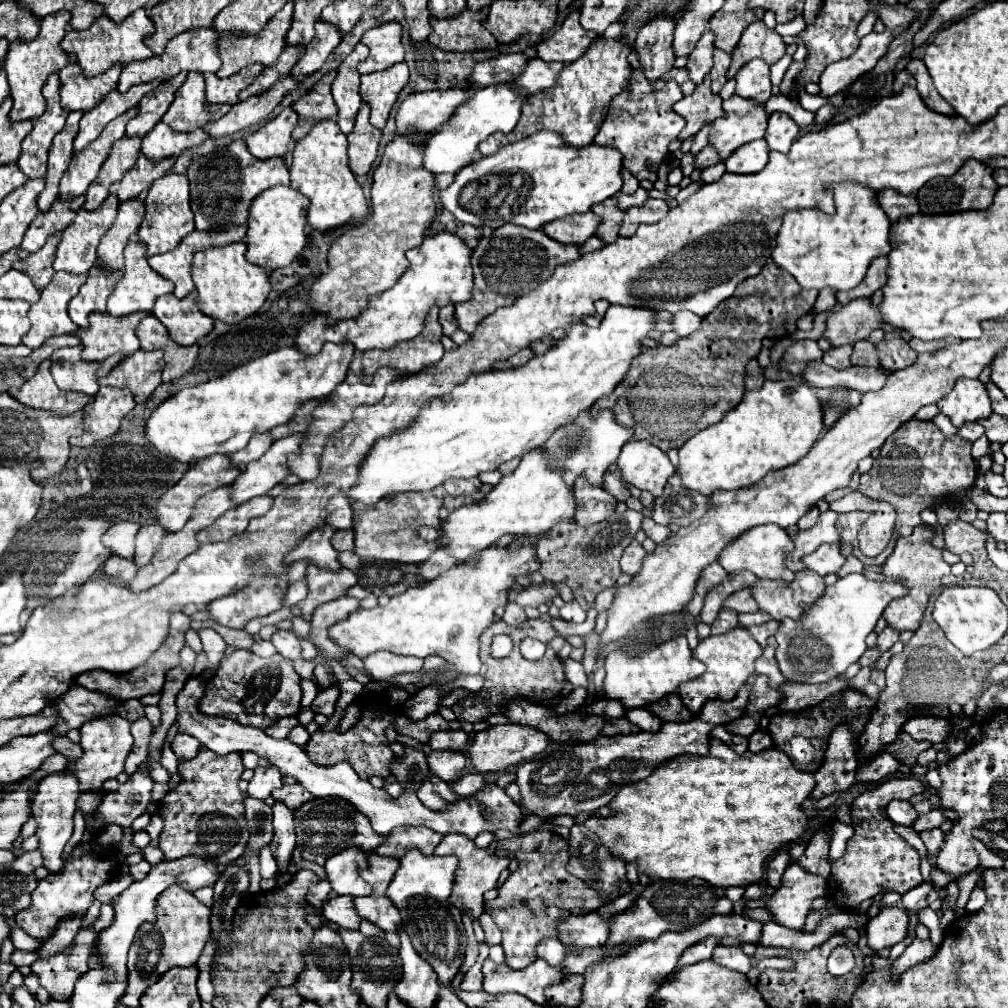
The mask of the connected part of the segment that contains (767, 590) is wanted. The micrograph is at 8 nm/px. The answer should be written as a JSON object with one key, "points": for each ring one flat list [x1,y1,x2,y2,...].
{"points":[[756,580,754,586,756,602,760,604,760,610,768,612,774,620,782,621,784,618,800,618,800,606,806,602,798,602,792,595,790,584,784,580]]}

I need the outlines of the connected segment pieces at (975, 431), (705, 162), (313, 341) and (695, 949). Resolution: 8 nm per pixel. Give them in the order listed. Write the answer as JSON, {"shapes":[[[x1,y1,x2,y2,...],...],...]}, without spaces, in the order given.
{"shapes":[[[970,422,970,424,962,426,962,428,958,428,958,436,966,438,970,442,974,442,976,438,980,438,982,434,984,434,984,428,980,424,976,424,976,422]],[[710,144,704,146,702,152,696,154,696,168,708,168,708,166,720,162,720,158,718,158,716,154,718,154,718,152,716,152,714,146,710,146]],[[440,232,436,236,426,236,424,242,418,248,408,250,408,262,410,266,406,268,406,272,396,280,396,284,382,292,380,296,370,300,368,310,364,310,364,314,360,314,356,318,348,318,348,320,338,320,336,324,328,324,328,316,326,314,314,314,298,332,294,338,294,346,298,348,298,352,302,352,304,356,312,356,318,354,322,344,326,342,334,342,334,344,346,344,350,342,354,346,356,352,366,352,372,348,378,350,388,350,392,346,396,346,402,340,412,340,414,336,418,336,424,328,424,320,430,312,432,306,446,306,450,302,464,302,470,296,472,290,472,266,470,266,470,248,454,234,450,232]],[[708,936,708,938,704,938,704,940,692,944,692,946,686,948,684,954,680,956,676,970,680,970,680,966,684,968,684,966,688,966,688,964,696,964,696,962,702,962,702,960,712,958,712,950,716,948,716,944,718,944,718,938,714,938,714,936]]]}

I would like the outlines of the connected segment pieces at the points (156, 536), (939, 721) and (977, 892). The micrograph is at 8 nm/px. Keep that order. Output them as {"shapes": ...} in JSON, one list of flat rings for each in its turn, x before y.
{"shapes":[[[148,524,148,526,140,528,140,532,136,536,136,554,134,554,136,566,146,566,152,562,158,546,166,534,168,534,168,530,162,528,160,524]],[[922,716,922,718,906,720,902,730,910,734,914,740,928,740,932,744,938,744,950,734,950,722,944,718]],[[974,888,974,892,970,894,970,900,968,900,968,904,966,904,966,912,978,912,982,906,984,906,984,902,986,902,986,894,984,894,984,890,982,888]]]}

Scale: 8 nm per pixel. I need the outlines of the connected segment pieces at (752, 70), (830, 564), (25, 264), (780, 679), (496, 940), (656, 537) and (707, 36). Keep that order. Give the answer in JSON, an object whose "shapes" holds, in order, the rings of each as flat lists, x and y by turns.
{"shapes":[[[750,60,736,74,736,94,742,98,752,98,756,104,764,104,770,98,770,66,764,60]],[[824,544,816,552,804,556,802,562,808,570,826,576,826,574,836,574,846,562,846,558,840,554,840,544,830,544,830,546]],[[50,236,48,242,44,244,44,248,40,248,38,252,30,254,30,256,24,258,24,260,18,260,12,268,28,274,28,276,32,278,34,286,36,286,38,290,44,290,44,286,46,286,46,284,52,280,52,276,54,276,52,262,54,262,54,252,56,252,58,242,60,242,60,236]],[[766,646,764,654,756,660,756,674,766,674,770,678,770,686,774,686,774,688,780,688,786,682,786,678,782,676,782,672,778,668,772,646]],[[486,910,480,916,480,924,482,924,484,934,486,934,486,944,500,944,502,942,502,932,500,932,500,928,496,926,496,922,492,920,492,916]],[[644,518,642,530,644,530,646,536,652,538,656,544,662,544,662,542,670,536,670,528,668,528,668,526,662,526,662,524,656,524,652,518]],[[708,30,704,32,704,36,698,40,696,48,692,50,692,54,688,56,688,70,690,76,696,84,702,82,702,78,710,72,712,68,712,52,714,52,714,34]]]}

